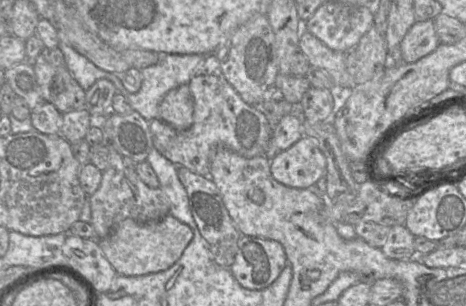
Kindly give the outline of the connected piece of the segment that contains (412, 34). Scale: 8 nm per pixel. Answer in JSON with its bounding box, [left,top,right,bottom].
[400,20,439,63]

